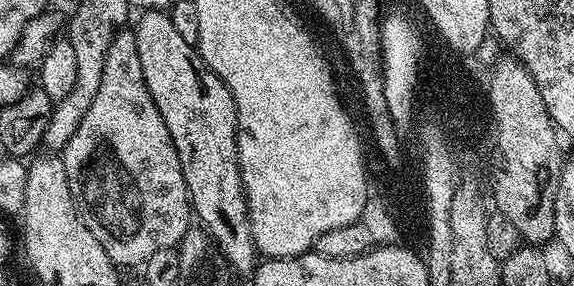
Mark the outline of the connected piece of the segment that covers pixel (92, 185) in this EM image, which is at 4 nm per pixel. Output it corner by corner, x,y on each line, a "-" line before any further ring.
120,30
110,42
109,53
106,54
104,69
102,70
101,85
98,86
98,92
94,96
94,100
90,102
85,116
78,122
76,128
73,128
72,136
64,144
62,159
68,175
68,185
72,191
72,198
76,202
80,215
84,218
84,225
90,230
90,234
94,234
94,238
98,238
102,250
106,250
106,254
113,264
117,266
123,266
123,264
143,265
144,261
150,258
150,254
154,254
163,248
176,248
182,237
188,233
194,220
194,213
192,201
188,195
186,178
180,165
178,150
170,138
170,130
166,130
166,122
162,118
162,114
158,114
158,106
154,106
154,98
150,94
150,90
146,90
146,78
142,78
142,62
138,62
138,42
135,31

